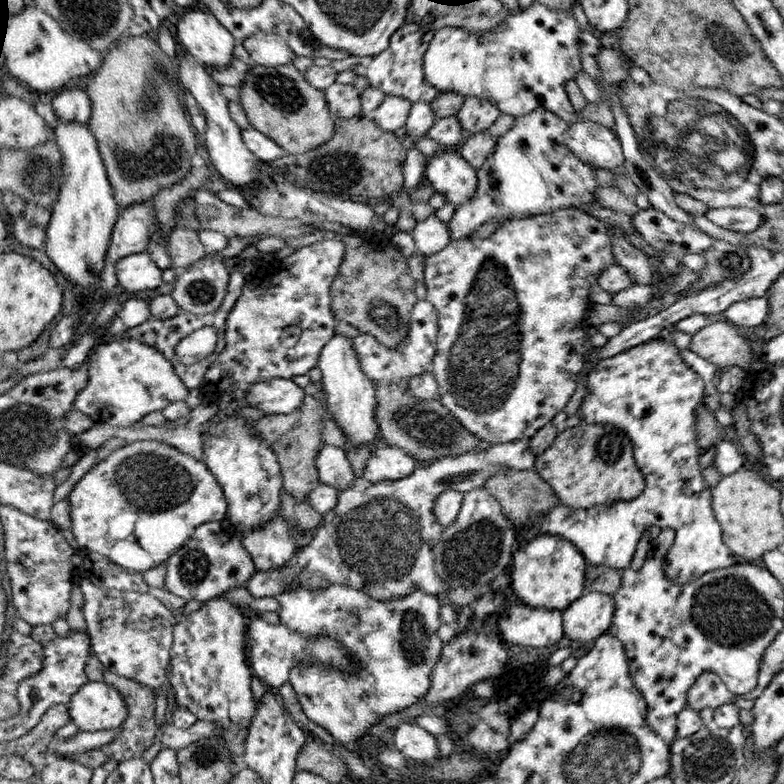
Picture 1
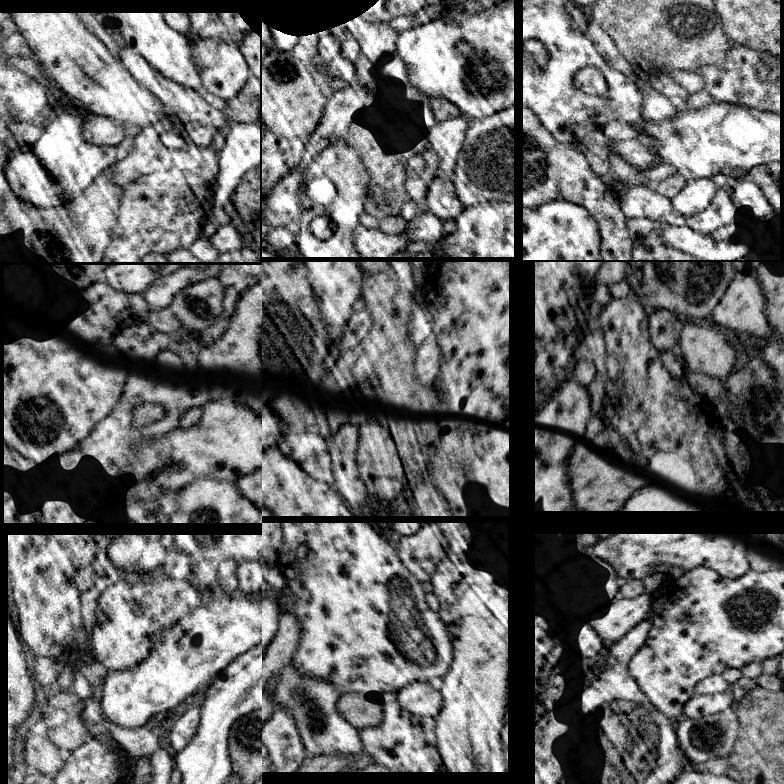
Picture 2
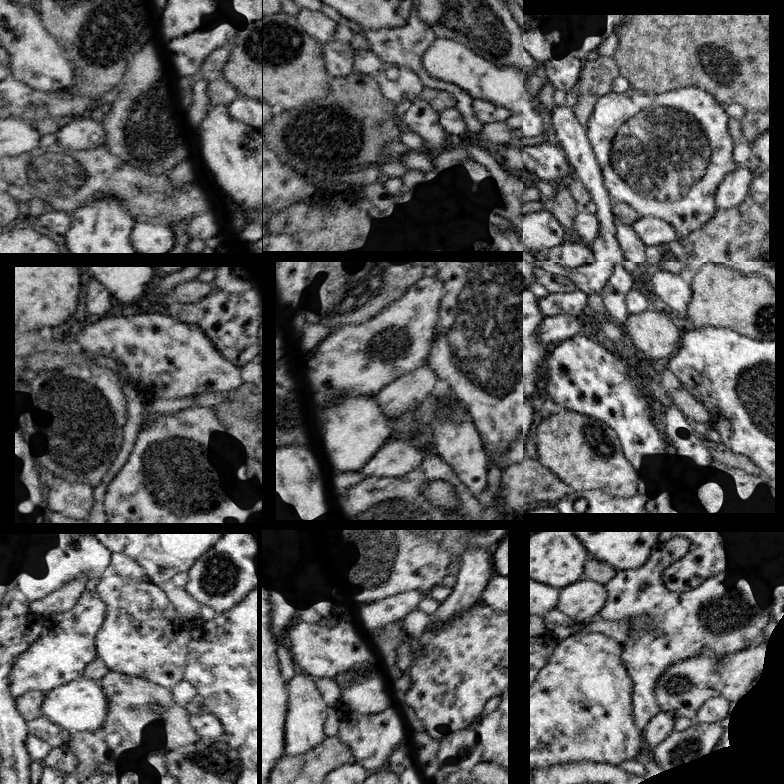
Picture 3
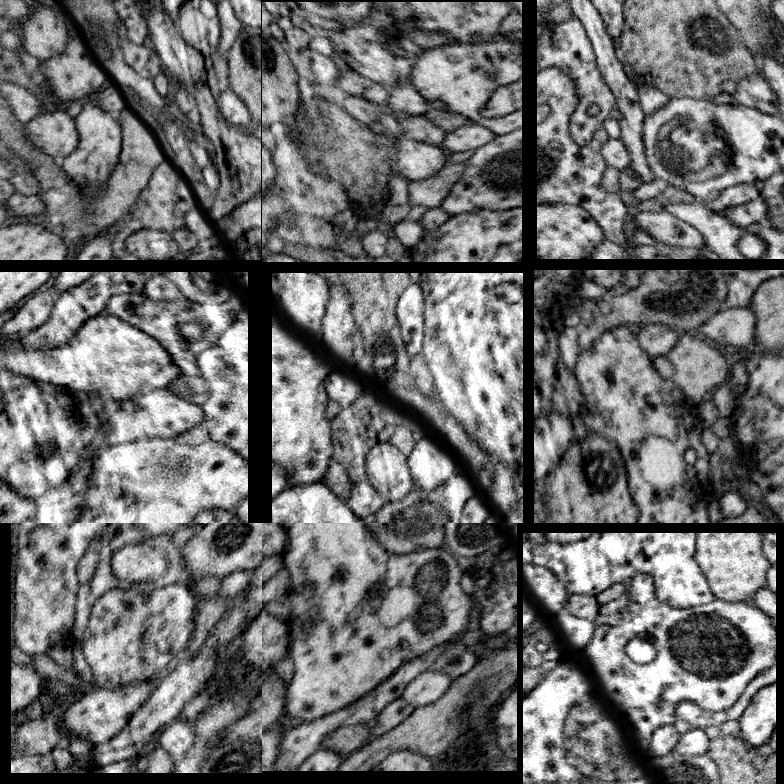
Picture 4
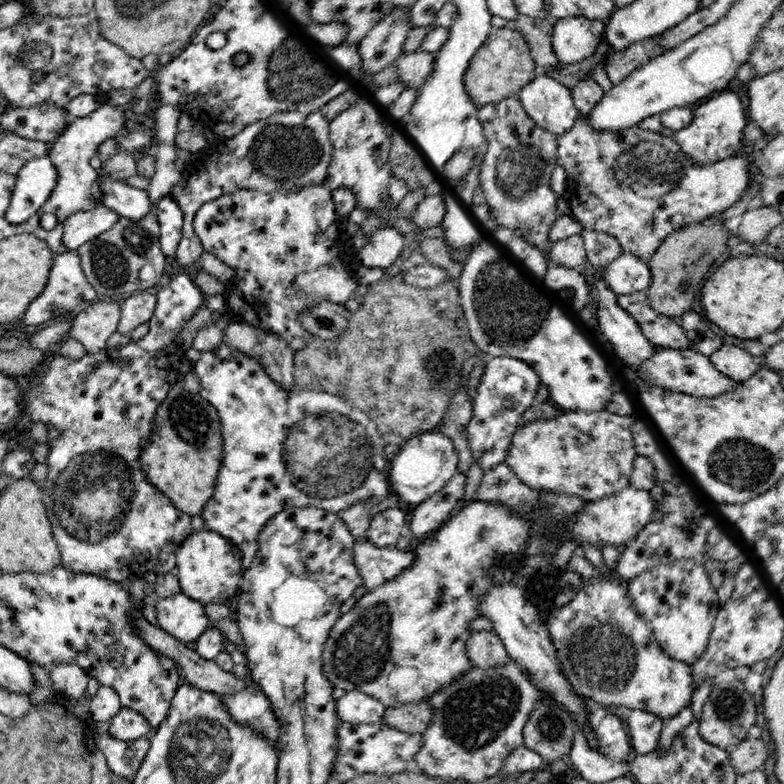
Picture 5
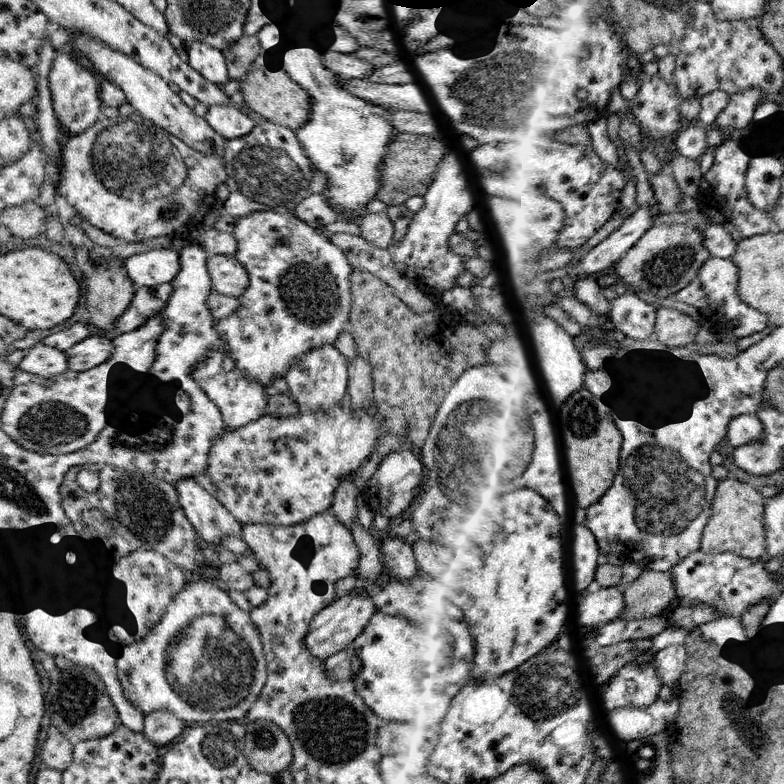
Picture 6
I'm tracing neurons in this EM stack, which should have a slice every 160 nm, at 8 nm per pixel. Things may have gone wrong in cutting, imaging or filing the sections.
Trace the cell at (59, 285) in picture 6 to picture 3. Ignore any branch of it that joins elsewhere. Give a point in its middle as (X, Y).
(34, 284)

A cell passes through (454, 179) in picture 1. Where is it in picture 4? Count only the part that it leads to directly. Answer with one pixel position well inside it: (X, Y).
(422, 161)

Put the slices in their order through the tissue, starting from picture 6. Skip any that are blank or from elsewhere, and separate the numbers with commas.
6, 5, 2, 4, 1, 3

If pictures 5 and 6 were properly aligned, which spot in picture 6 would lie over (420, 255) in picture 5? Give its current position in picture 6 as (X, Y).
(391, 256)

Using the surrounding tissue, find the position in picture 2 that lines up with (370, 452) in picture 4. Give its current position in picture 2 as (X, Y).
(328, 422)

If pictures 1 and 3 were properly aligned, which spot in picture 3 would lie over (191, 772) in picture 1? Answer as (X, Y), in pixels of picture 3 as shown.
(213, 774)

